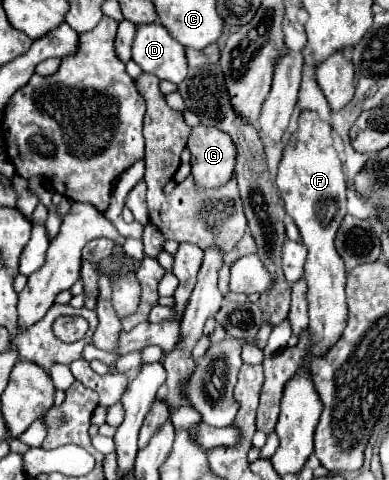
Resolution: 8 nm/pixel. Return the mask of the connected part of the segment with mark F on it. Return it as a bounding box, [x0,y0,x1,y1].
[276,110,348,354]

